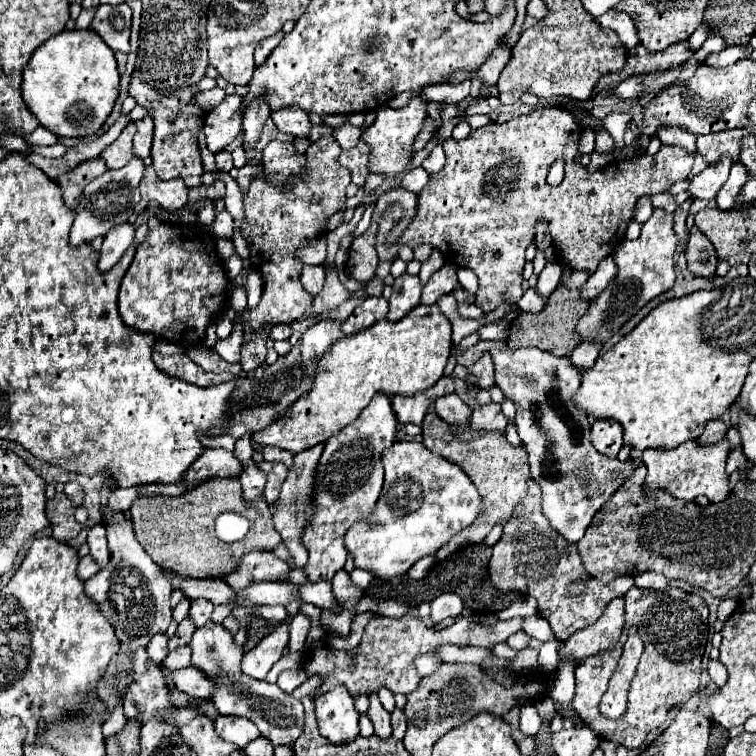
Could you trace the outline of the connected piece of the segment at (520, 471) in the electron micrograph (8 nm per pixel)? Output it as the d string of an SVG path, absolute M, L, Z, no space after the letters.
M434 412L424 416L422 438L424 438L424 446L430 452L460 466L468 474L468 478L474 482L474 486L478 486L478 492L484 498L482 518L478 518L478 522L470 524L466 530L460 532L460 536L454 536L454 540L450 540L448 544L444 544L436 552L436 560L444 562L452 554L460 552L462 548L468 548L472 544L480 544L488 536L488 532L492 530L494 524L508 522L508 518L512 516L512 510L528 492L528 478L530 478L528 452L524 446L512 446L500 432L474 430L470 424L462 424L462 426L446 424Z

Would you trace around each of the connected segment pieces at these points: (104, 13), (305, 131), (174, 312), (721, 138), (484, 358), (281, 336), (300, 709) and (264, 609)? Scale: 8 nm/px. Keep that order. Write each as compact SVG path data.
M126 2L116 6L98 6L96 16L90 24L94 32L102 36L102 40L114 52L130 52L130 24L132 24L132 10Z
M288 108L286 112L274 112L272 120L280 132L300 136L300 138L310 136L312 124L304 112L298 112L298 108Z
M150 216L146 240L138 244L136 256L122 280L118 310L122 320L140 332L152 332L156 338L180 346L198 346L204 342L206 326L214 318L218 318L224 306L228 306L226 282L228 276L222 268L222 258L216 252L216 240L208 234L208 230L200 228L198 224L190 224L184 226L180 232L180 226L166 226L166 222L160 222L156 220L156 216Z
M750 126L724 130L720 134L706 134L698 136L698 154L708 162L716 164L722 156L730 156L732 162L740 162L740 148L742 138L750 132Z
M484 352L472 366L466 368L468 376L474 376L478 388L492 388L494 386L494 364L490 352Z
M276 324L276 326L270 326L270 338L272 338L272 340L288 340L290 334L292 334L290 324Z
M206 622L206 626L196 628L192 640L192 666L202 670L206 678L212 680L214 690L210 694L210 702L220 714L226 716L244 716L256 724L260 734L268 738L274 746L280 744L294 744L294 740L302 732L304 724L304 706L300 700L296 700L292 694L286 694L278 688L278 684L268 684L264 680L254 680L246 674L242 674L240 662L244 656L242 646L234 642L234 636L216 622Z
M261 606L255 613L256 616L275 622L284 622L289 619L287 610L284 606Z

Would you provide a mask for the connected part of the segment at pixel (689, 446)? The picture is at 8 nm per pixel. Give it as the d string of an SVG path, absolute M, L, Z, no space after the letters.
M724 438L712 446L700 446L694 440L680 444L678 448L646 448L642 454L642 462L648 468L646 486L648 488L664 488L676 498L686 502L694 502L696 496L704 494L710 502L720 502L730 494L730 476L726 472L726 458L732 446Z

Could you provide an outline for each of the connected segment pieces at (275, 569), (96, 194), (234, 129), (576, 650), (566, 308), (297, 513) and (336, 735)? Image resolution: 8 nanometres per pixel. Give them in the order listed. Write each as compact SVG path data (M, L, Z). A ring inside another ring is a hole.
M248 552L242 564L226 576L234 592L244 592L254 582L286 582L290 566L272 552Z
M134 156L126 166L118 168L118 170L108 170L104 172L100 178L92 180L84 192L82 192L82 200L76 208L76 220L72 224L70 230L70 242L72 246L78 246L82 242L90 242L96 236L104 236L112 226L128 222L130 214L134 212L134 206L140 200L140 178L144 172L144 162L142 158Z
M226 96L216 108L206 112L204 120L206 146L216 154L242 132L242 96Z
M614 598L594 624L574 632L568 640L560 644L558 668L562 668L566 656L572 656L574 666L578 666L586 658L596 656L606 648L610 650L618 642L622 634L622 626L624 626L624 600Z
M562 283L556 288L554 296L550 296L548 304L542 312L526 312L520 318L516 318L510 326L510 336L506 340L510 350L518 348L540 348L546 352L552 352L554 356L568 356L580 342L580 336L576 334L578 320L586 314L592 300L582 298L580 290L568 290Z
M316 444L308 450L294 454L294 464L288 470L288 476L282 484L280 496L274 504L270 504L274 528L280 532L282 542L288 546L288 550L296 562L296 568L302 568L308 560L308 552L306 552L306 546L302 542L302 534L304 534L306 524L314 516L314 478L316 478L316 468L318 468L318 460L322 456L322 450L324 450L324 444Z
M336 686L316 698L318 728L332 744L344 744L358 736L358 716L346 686Z

